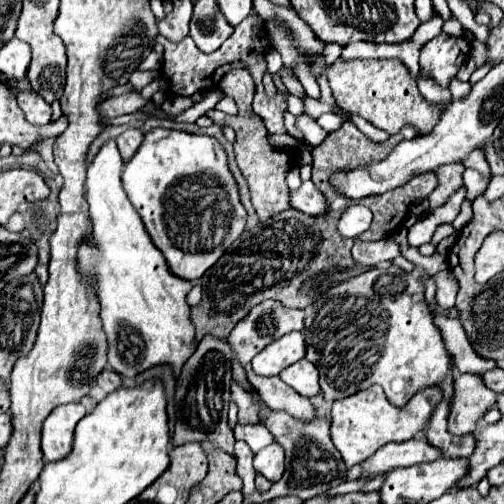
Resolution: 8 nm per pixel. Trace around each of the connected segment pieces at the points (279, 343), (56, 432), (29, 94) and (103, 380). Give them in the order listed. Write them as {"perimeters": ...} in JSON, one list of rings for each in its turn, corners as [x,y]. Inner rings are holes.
{"perimeters":[[[[300,331],[288,333],[270,345],[266,345],[254,359],[252,359],[252,369],[254,373],[262,377],[278,375],[282,369],[290,367],[292,363],[300,361],[304,357],[306,345],[304,345],[304,335]]],[[[66,403],[56,407],[42,425],[42,453],[48,461],[64,459],[74,441],[74,427],[86,415],[80,403]]],[[[18,91],[18,105],[26,115],[26,121],[32,125],[46,125],[50,121],[52,109],[36,91]]],[[[102,371],[98,375],[96,383],[102,387],[104,393],[112,393],[112,391],[116,391],[122,385],[122,377],[118,373],[114,373],[114,371]]]]}

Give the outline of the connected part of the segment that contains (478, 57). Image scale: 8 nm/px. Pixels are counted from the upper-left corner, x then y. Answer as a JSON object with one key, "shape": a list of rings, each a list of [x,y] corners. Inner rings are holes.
{"shape":[[[474,40],[471,43],[471,56],[475,60],[477,68],[481,67],[485,63],[487,57],[486,46],[478,40]]]}

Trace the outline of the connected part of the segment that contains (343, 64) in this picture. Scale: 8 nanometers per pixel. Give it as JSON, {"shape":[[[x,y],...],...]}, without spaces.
{"shape":[[[338,59],[334,65],[326,69],[326,77],[330,81],[332,97],[336,99],[336,105],[342,107],[348,113],[364,117],[374,127],[386,131],[388,135],[394,135],[394,131],[400,131],[402,125],[412,125],[420,135],[430,133],[440,117],[440,107],[434,103],[428,103],[418,87],[416,79],[410,77],[408,67],[400,59],[372,59],[370,61],[342,61]]]}

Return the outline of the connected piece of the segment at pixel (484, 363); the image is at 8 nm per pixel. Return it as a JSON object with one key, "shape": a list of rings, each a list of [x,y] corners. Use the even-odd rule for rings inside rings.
{"shape":[[[428,305],[428,307],[430,307],[430,313],[434,317],[434,325],[440,329],[446,351],[448,351],[448,355],[450,355],[450,359],[452,359],[458,373],[476,373],[476,375],[480,375],[480,373],[496,367],[494,361],[482,359],[474,353],[474,349],[472,349],[472,345],[470,345],[470,341],[464,333],[464,327],[458,319],[438,315],[432,305]]]}

